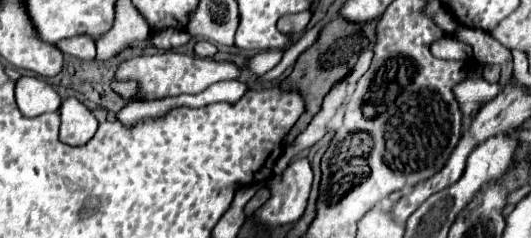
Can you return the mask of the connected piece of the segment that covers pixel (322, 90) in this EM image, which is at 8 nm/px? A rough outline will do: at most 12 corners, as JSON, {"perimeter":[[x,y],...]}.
{"perimeter":[[336,17],[298,57],[292,83],[306,113],[296,139],[322,109],[326,93],[374,47],[378,19]]}

